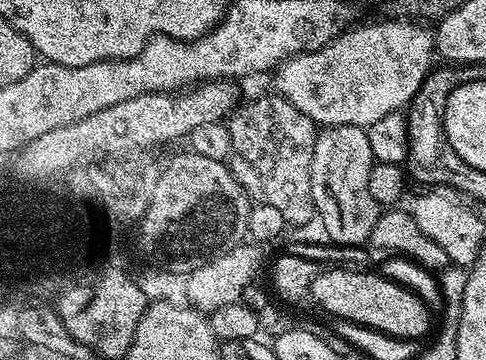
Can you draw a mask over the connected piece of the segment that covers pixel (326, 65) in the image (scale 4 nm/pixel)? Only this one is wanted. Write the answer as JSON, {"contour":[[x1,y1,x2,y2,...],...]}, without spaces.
{"contour":[[385,18,383,22,375,22,367,26,362,24,352,27,351,30,343,33,325,46,325,48,315,49,313,52,299,53,297,56,290,57,282,65,276,67,273,77,275,77,274,89,280,97,287,98,295,108,313,119,315,124,320,127,325,126,361,126,369,127,381,116,398,113,402,111,410,102,417,90,431,72,435,62,434,33,422,23,415,23,408,19]]}

